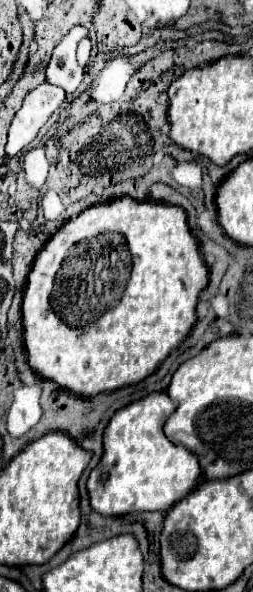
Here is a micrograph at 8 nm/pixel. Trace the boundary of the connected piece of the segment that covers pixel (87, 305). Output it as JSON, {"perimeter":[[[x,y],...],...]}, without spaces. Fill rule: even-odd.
{"perimeter":[[[122,196],[110,202],[94,204],[86,210],[82,210],[78,216],[70,218],[60,230],[44,244],[44,248],[36,254],[36,260],[30,268],[24,296],[22,296],[22,326],[24,326],[24,348],[26,348],[26,358],[30,368],[44,380],[52,380],[60,388],[92,398],[102,392],[112,392],[122,386],[138,384],[146,376],[150,376],[160,362],[170,354],[172,348],[176,348],[192,330],[196,324],[196,304],[198,304],[198,294],[202,288],[208,284],[208,268],[202,260],[202,254],[198,250],[198,242],[192,236],[188,222],[186,222],[186,212],[182,208],[176,208],[172,204],[164,202],[152,202],[152,200],[134,200],[130,196]]]}

